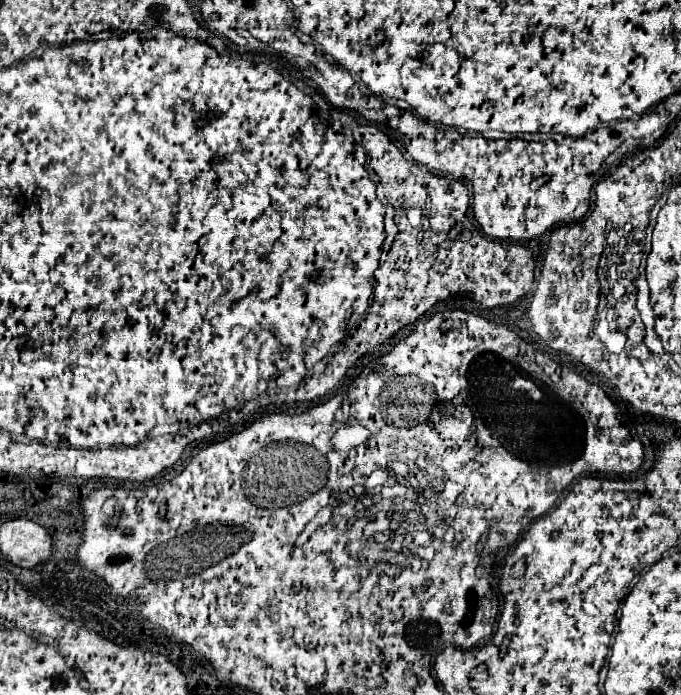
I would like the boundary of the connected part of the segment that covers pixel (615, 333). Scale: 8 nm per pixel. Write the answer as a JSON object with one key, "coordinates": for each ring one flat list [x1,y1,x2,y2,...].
{"coordinates":[[604,318,602,324,598,324,598,328,594,324,594,332,596,332,596,338,600,338,600,342,606,346,608,352,612,352,612,354,624,352,628,336,626,336,626,332,620,332,618,328,610,326,610,320]]}

